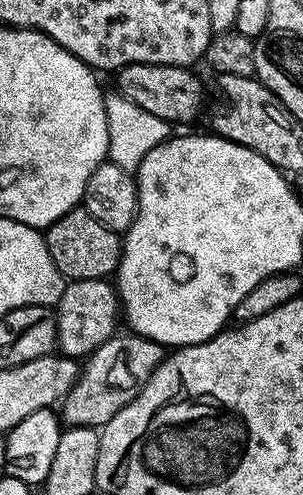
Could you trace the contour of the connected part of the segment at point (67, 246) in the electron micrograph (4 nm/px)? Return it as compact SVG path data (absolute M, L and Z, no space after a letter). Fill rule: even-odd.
M77 207L62 215L47 229L43 230L44 242L50 251L50 259L54 259L54 267L68 281L82 279L111 278L120 265L120 256L124 250L122 237L117 230L106 227L90 215L90 211Z

